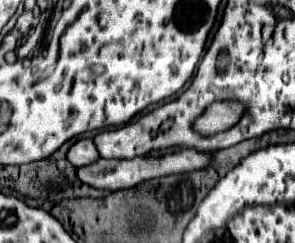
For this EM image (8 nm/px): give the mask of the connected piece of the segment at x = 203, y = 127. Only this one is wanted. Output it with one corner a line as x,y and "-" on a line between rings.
238,99
214,101
192,123
192,129
204,137
216,135
216,133
222,133
222,131
234,127
244,115
246,115
246,105

